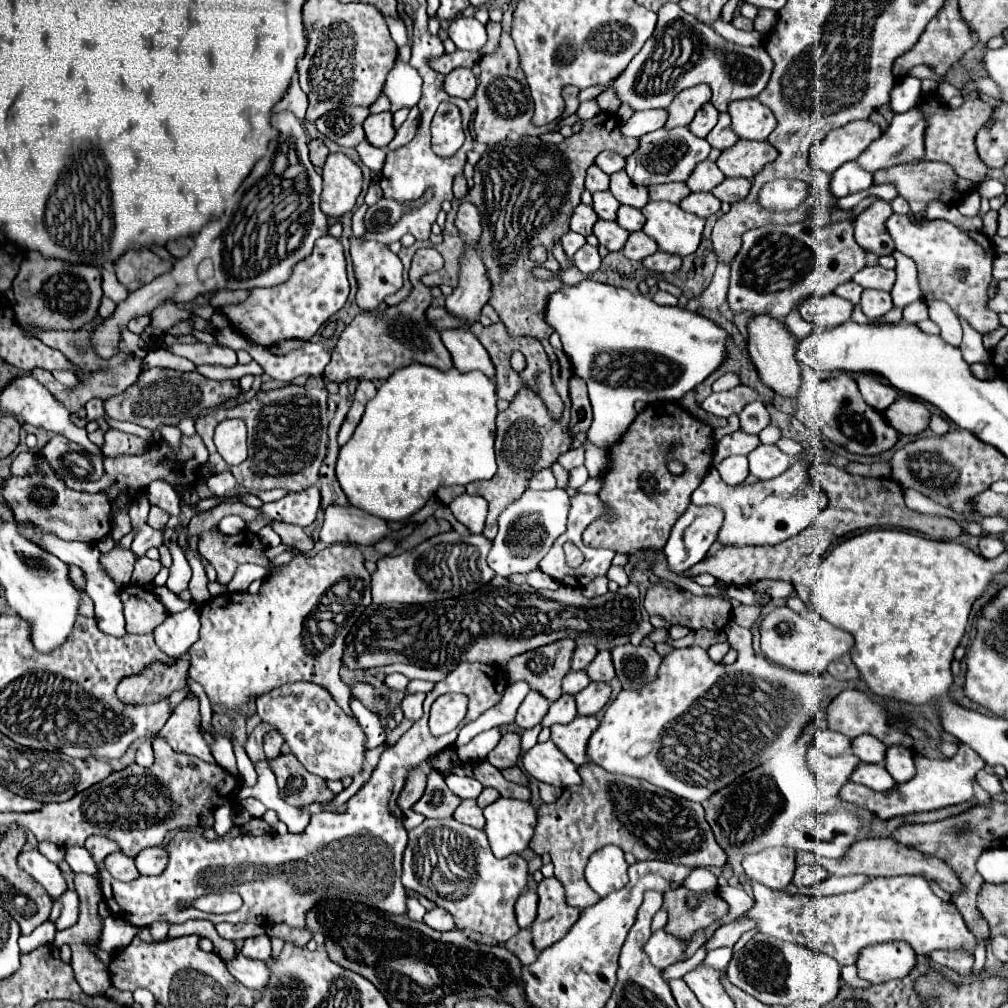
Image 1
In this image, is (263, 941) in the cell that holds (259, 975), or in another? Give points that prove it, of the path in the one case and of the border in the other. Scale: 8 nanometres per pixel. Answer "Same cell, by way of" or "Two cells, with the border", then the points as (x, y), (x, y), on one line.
Two cells, with the border (240, 952), (245, 957), (250, 957), (251, 959), (268, 962)

